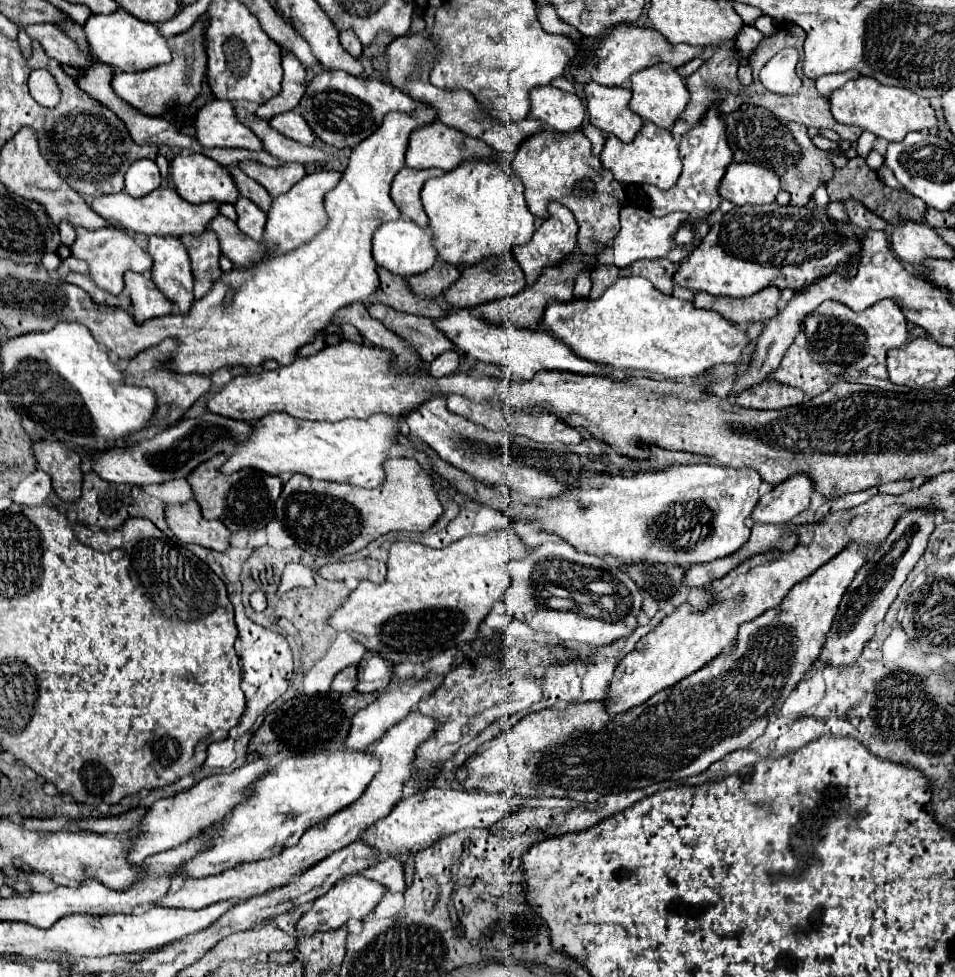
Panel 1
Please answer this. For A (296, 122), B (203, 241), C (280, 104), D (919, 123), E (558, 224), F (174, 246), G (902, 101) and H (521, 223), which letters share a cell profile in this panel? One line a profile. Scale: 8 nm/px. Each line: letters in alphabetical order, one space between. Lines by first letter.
A
B
C
D G
E
F
H

